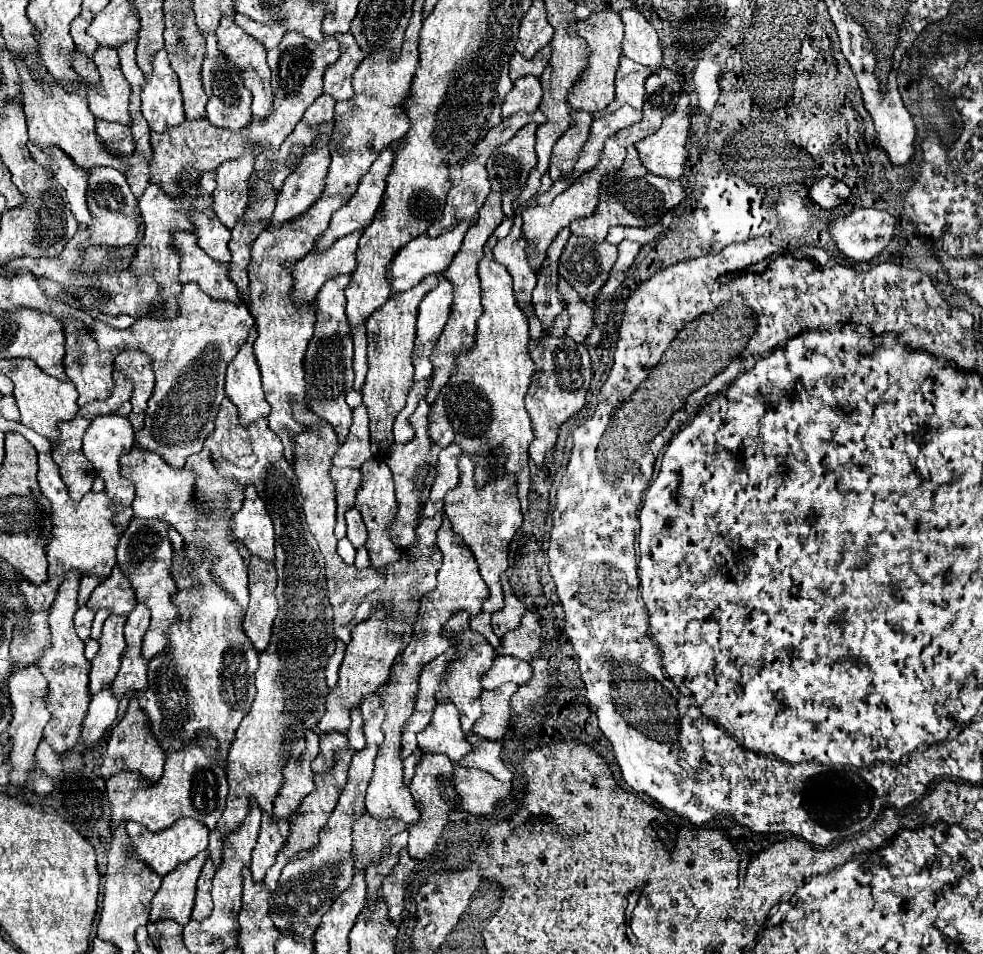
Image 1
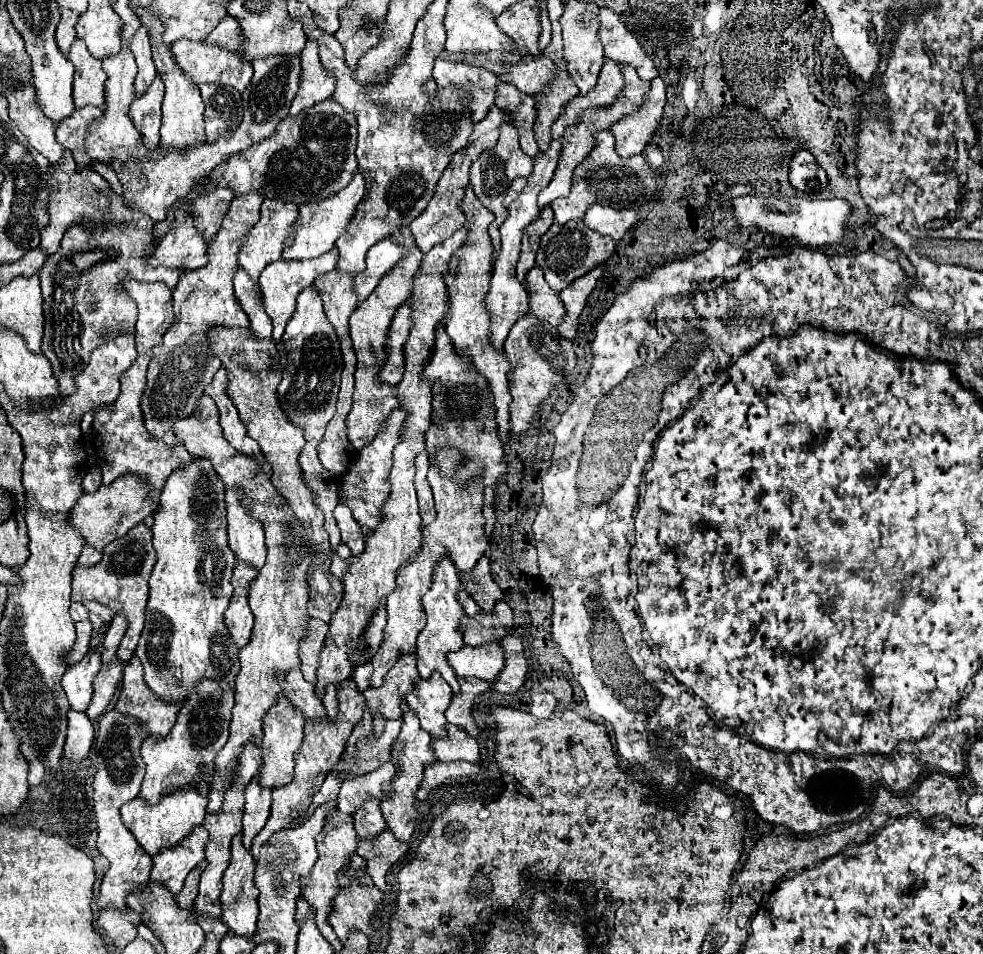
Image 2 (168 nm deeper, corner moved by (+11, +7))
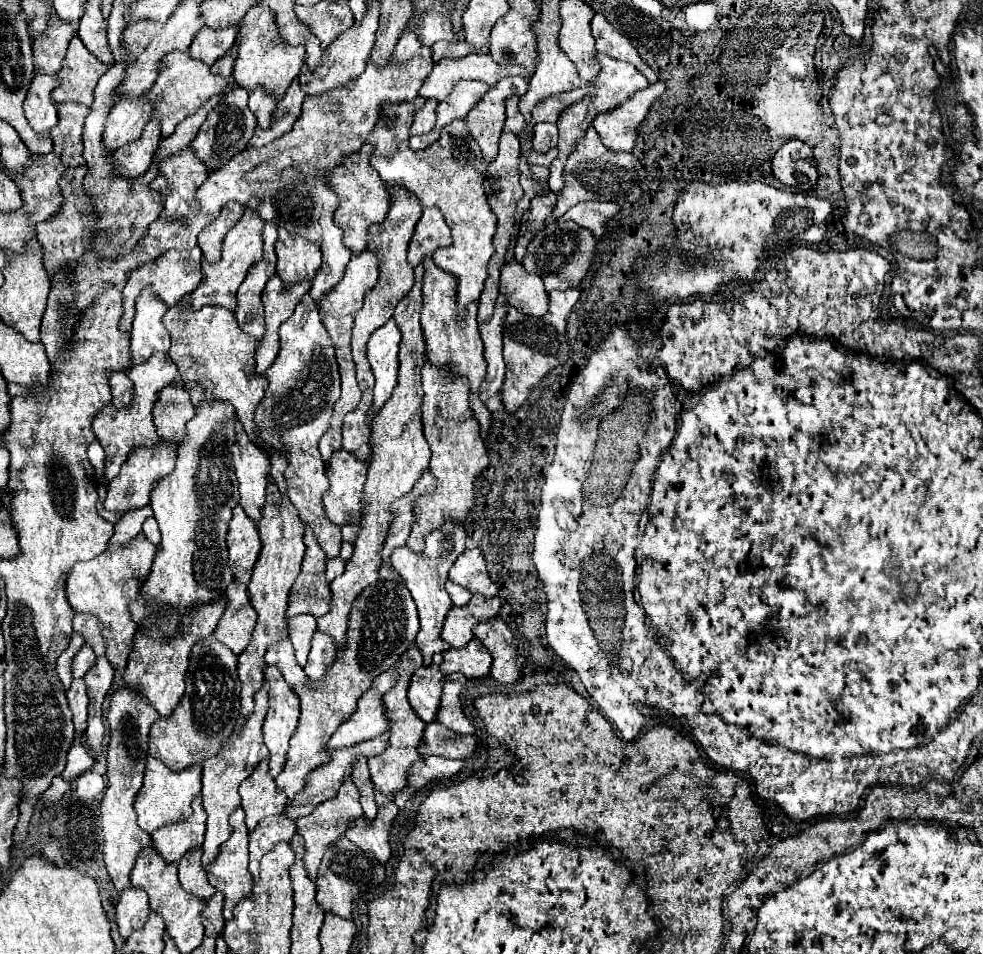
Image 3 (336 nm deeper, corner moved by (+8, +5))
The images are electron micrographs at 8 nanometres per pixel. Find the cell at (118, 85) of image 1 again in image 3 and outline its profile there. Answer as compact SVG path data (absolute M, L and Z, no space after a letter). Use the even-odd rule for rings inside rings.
M75 35L69 41L67 55L63 59L63 67L57 73L59 87L51 91L51 97L61 101L75 101L83 105L93 103L93 89L99 81L99 77L107 71L107 67L95 59L87 47L81 43L81 39Z

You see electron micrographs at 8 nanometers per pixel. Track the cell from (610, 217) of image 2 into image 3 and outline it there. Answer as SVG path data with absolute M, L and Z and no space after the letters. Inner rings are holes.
M581 201L575 207L571 207L569 213L565 213L563 221L575 221L577 225L589 229L595 237L601 237L605 233L605 223L617 213L617 205L613 203L601 203L601 201Z

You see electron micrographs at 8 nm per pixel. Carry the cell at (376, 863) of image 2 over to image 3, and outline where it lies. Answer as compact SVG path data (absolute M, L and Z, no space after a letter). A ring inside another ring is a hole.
M387 803L385 807L379 807L377 819L365 819L365 815L361 815L349 823L345 837L359 849L371 851L381 863L385 863L391 857L389 829L393 827L397 811L399 809L395 803Z

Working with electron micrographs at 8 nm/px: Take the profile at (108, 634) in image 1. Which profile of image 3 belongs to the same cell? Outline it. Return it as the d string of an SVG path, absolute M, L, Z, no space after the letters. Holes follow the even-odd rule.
M73 679L73 685L67 691L67 701L69 701L69 709L73 713L75 737L83 735L85 727L87 727L87 703L89 703L83 679Z

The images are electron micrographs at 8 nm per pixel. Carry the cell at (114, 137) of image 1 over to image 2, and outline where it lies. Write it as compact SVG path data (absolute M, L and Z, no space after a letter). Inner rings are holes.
M84 107L76 109L70 117L62 119L56 127L58 143L62 143L68 151L72 151L78 165L90 165L90 157L86 157L86 133L92 121L102 119L102 109L98 107Z

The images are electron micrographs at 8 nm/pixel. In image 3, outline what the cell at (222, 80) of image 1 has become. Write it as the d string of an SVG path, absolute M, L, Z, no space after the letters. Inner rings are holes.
M237 87L229 95L225 95L221 99L221 103L211 111L207 121L201 125L201 131L197 133L197 137L193 139L193 143L191 143L193 151L195 151L195 155L199 155L199 159L205 163L205 167L209 171L213 171L215 167L221 167L221 163L227 163L233 155L239 155L247 147L249 139L253 137L257 119L253 115L253 111L247 107L247 97L249 97L249 93L241 87Z

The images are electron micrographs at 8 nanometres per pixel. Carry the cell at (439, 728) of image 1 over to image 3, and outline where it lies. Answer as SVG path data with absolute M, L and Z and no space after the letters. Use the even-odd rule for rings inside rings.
M441 653L433 657L433 663L429 667L421 667L411 677L409 685L409 703L415 709L415 713L425 721L431 723L437 717L439 699L441 699L441 687L443 687L443 673L439 671Z

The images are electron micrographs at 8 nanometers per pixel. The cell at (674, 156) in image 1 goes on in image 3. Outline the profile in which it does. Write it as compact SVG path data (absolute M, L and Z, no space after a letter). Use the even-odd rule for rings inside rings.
M651 83L649 87L635 91L633 99L627 99L625 103L621 103L621 107L615 107L605 115L597 115L597 119L593 119L593 127L605 147L609 147L611 151L631 151L639 123L647 117L651 103L663 91L665 83Z

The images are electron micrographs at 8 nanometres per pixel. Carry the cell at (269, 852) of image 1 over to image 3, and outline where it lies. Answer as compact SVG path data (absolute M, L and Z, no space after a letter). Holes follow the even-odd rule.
M263 759L257 765L257 769L241 783L239 795L241 807L245 809L245 823L249 831L253 831L261 819L269 815L281 815L287 805L285 795L277 791L275 779L269 775L267 759Z

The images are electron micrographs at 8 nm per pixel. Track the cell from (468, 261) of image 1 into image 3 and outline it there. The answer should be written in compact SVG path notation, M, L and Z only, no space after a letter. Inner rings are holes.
M423 265L415 269L415 285L397 303L393 319L397 321L397 327L401 329L401 345L399 345L399 381L397 387L393 389L391 399L383 405L383 409L377 413L377 417L371 423L371 457L369 457L369 469L367 469L367 483L365 483L365 511L361 511L361 521L359 521L359 533L355 539L355 553L347 561L345 573L337 577L331 583L331 609L323 617L317 619L317 625L323 633L329 633L339 645L345 641L345 631L347 631L347 619L349 619L349 609L357 595L367 587L379 581L379 567L381 567L381 549L383 541L389 531L389 521L391 521L391 503L405 493L413 489L417 479L421 477L421 471L429 467L429 457L431 449L425 441L423 427L421 427L421 399L423 399L423 389L421 389L421 367L425 365L425 337L421 331L419 323L419 311L423 305L421 297L421 283L423 283Z

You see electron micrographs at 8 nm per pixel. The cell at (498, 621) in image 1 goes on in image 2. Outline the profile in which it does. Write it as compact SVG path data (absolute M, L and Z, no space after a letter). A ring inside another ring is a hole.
M486 555L480 557L480 561L470 573L460 575L460 581L464 589L470 591L470 597L480 605L484 613L494 613L496 601L504 597L502 589L496 585L496 581L490 575L490 561Z

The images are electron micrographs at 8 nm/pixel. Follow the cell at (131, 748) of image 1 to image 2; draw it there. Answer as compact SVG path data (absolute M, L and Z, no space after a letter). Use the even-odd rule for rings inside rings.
M132 657L124 667L122 693L114 709L122 715L140 719L140 729L146 729L150 739L162 741L162 737L170 733L180 707L166 705L146 687L142 677L142 665L138 657Z

